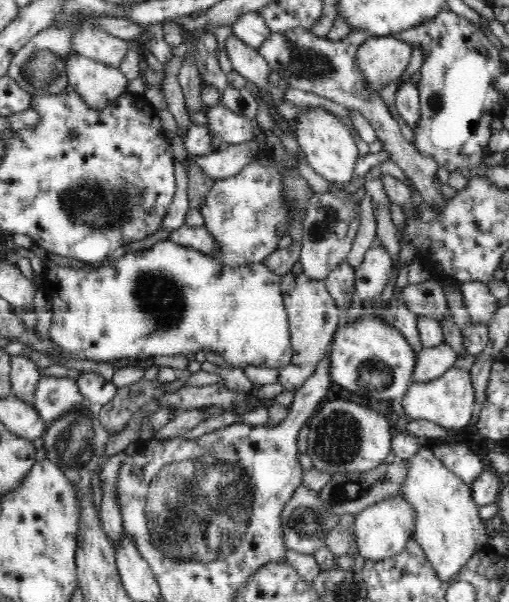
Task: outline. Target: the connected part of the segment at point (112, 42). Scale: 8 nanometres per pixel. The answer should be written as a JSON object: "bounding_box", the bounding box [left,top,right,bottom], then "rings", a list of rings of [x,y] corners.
{"bounding_box":[72,24,128,69],"rings":[[[83,24],[72,36],[75,53],[117,69],[126,56],[128,44],[101,28],[91,27],[91,24]]]}

